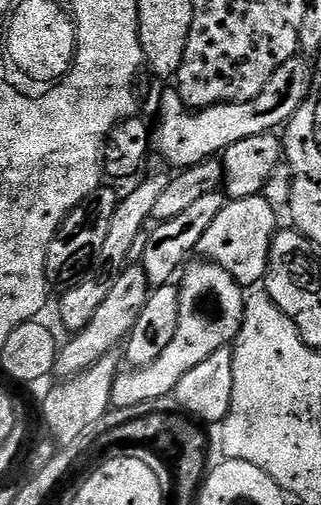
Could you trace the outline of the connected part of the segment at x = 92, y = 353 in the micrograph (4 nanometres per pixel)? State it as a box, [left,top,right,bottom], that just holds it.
[54,264,148,379]

